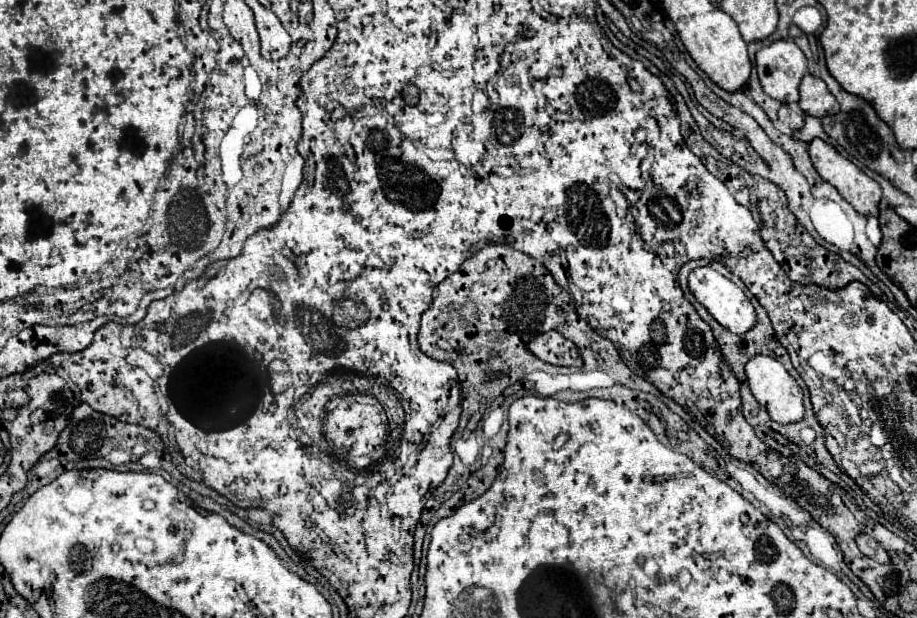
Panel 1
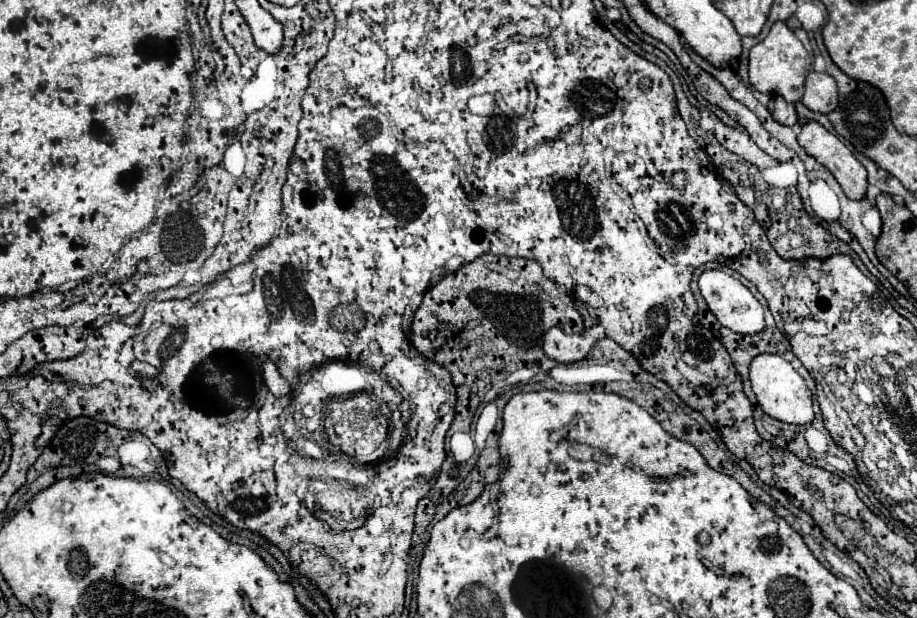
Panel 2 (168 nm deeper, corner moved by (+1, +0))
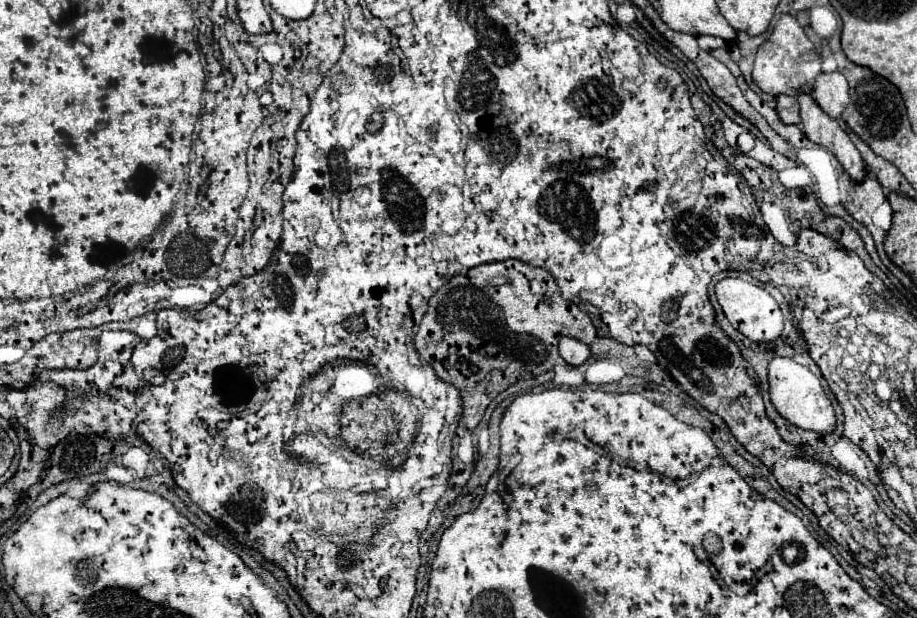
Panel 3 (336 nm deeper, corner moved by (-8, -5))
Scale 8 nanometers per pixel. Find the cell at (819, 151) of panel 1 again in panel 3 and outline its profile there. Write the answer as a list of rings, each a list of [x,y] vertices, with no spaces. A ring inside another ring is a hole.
[[[809,93],[797,95],[797,101],[801,107],[801,121],[805,125],[807,139],[833,151],[843,169],[851,175],[851,179],[861,181],[865,177],[865,163],[849,133],[841,129],[841,125],[833,117],[825,115]]]

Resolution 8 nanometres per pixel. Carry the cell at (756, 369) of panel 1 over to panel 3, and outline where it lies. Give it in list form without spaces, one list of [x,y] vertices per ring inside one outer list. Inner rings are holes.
[[[775,357],[769,363],[769,389],[771,401],[777,411],[793,425],[817,433],[833,433],[837,425],[837,417],[833,411],[833,403],[829,395],[823,391],[819,377],[815,377],[807,367],[795,363],[789,357]]]

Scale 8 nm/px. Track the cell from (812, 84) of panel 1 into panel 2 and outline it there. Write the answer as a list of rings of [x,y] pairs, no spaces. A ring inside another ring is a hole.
[[[810,72],[804,84],[806,92],[802,96],[802,104],[820,114],[830,114],[838,106],[838,92],[836,92],[836,82],[832,76],[826,72]]]

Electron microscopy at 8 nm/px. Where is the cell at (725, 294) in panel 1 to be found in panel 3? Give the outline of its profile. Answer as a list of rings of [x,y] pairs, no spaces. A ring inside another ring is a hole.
[[[721,279],[715,287],[719,305],[723,307],[729,323],[741,331],[745,337],[749,337],[751,341],[773,341],[781,335],[783,331],[783,315],[781,315],[781,307],[777,305],[777,301],[759,285],[743,281],[743,279]]]

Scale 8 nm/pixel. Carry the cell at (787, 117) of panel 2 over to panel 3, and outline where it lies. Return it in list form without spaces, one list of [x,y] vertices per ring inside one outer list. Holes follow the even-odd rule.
[[[777,95],[777,115],[781,117],[783,123],[791,125],[791,123],[799,123],[799,107],[797,107],[797,99],[791,95]]]

